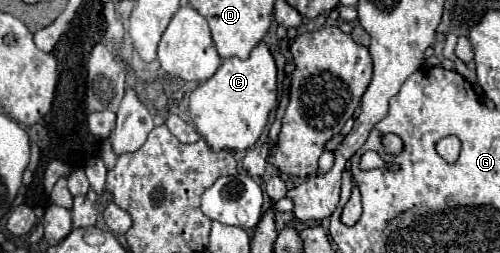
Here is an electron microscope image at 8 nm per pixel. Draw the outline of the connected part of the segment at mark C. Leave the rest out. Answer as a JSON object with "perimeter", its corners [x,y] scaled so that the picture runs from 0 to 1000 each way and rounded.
{"perimeter":[[[520,162],[496,233],[460,225],[448,233],[436,281],[380,375],[380,462],[396,526],[416,557],[428,597],[440,589],[504,589],[524,534],[540,439],[556,407],[556,312],[552,249],[540,209],[540,186]]]}

